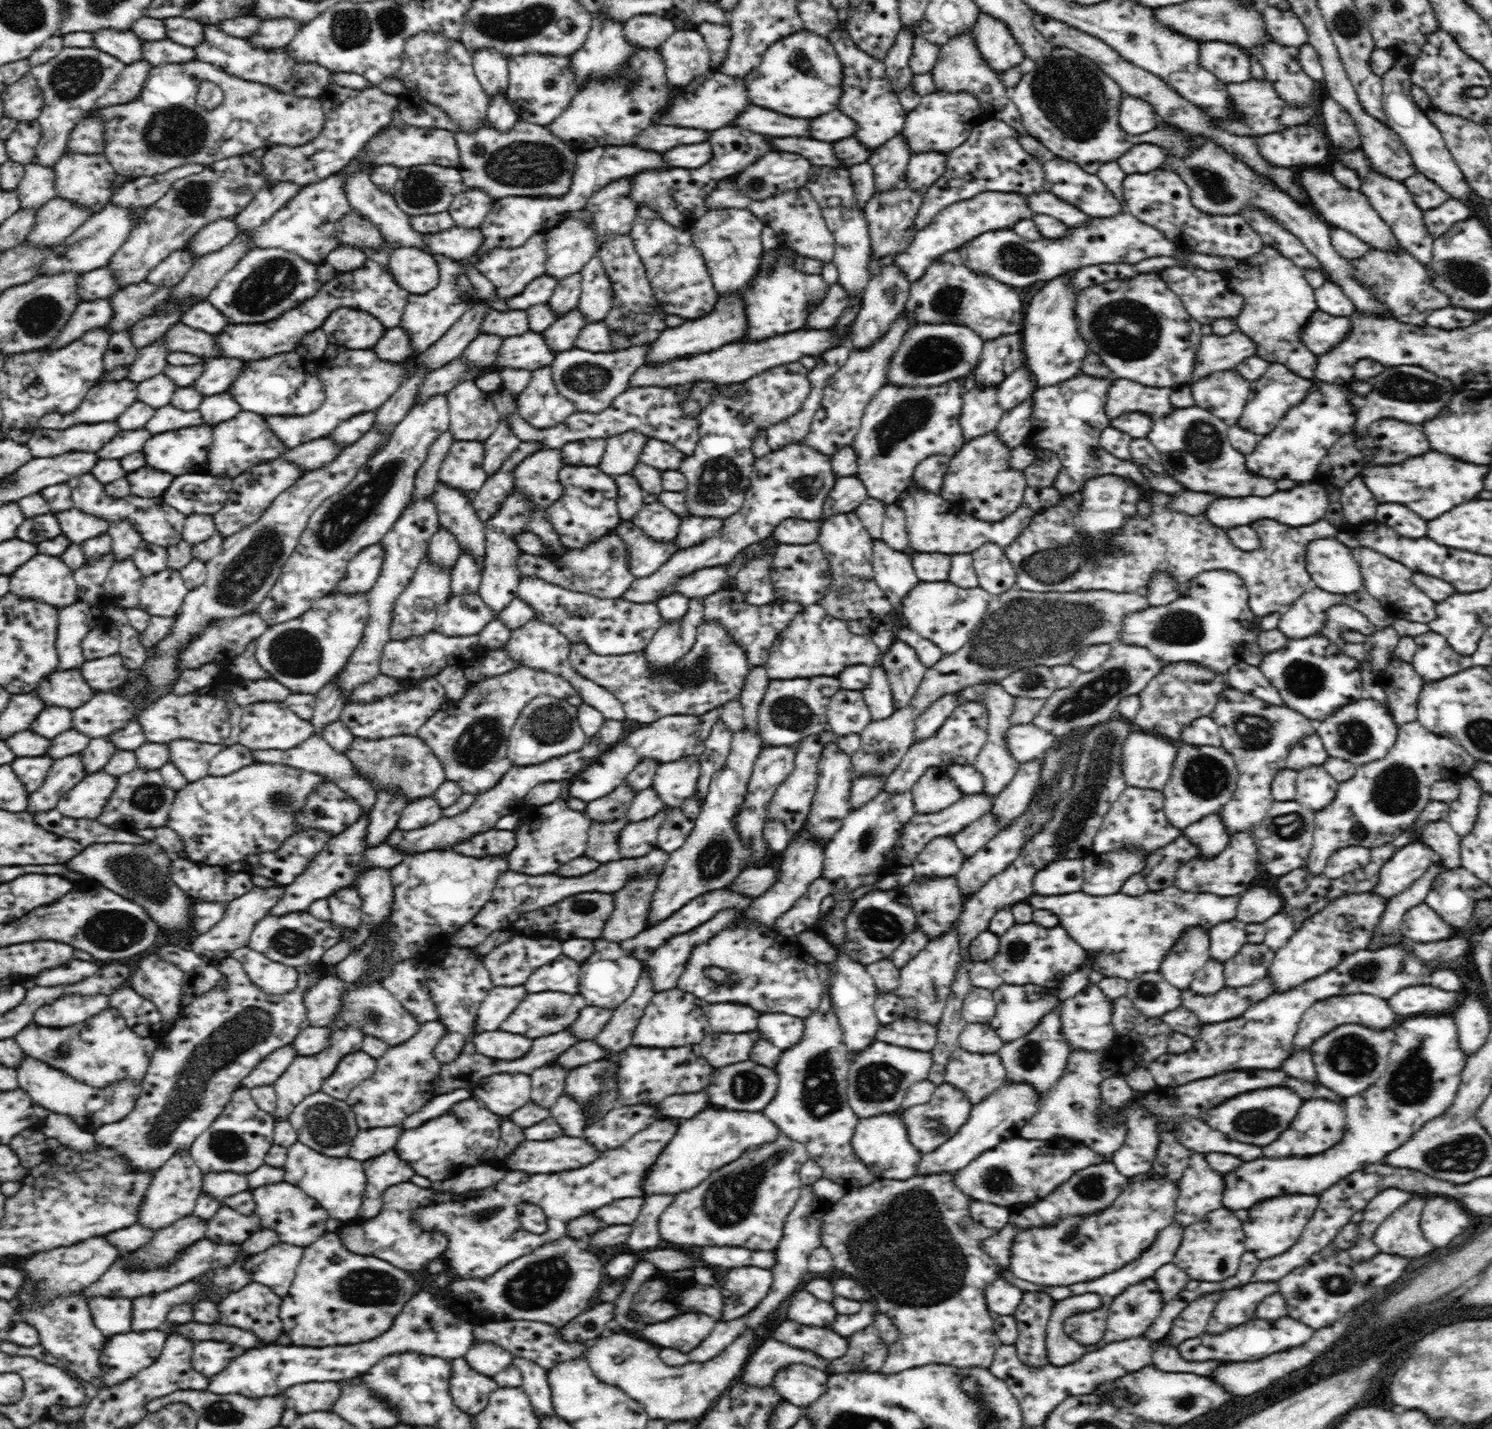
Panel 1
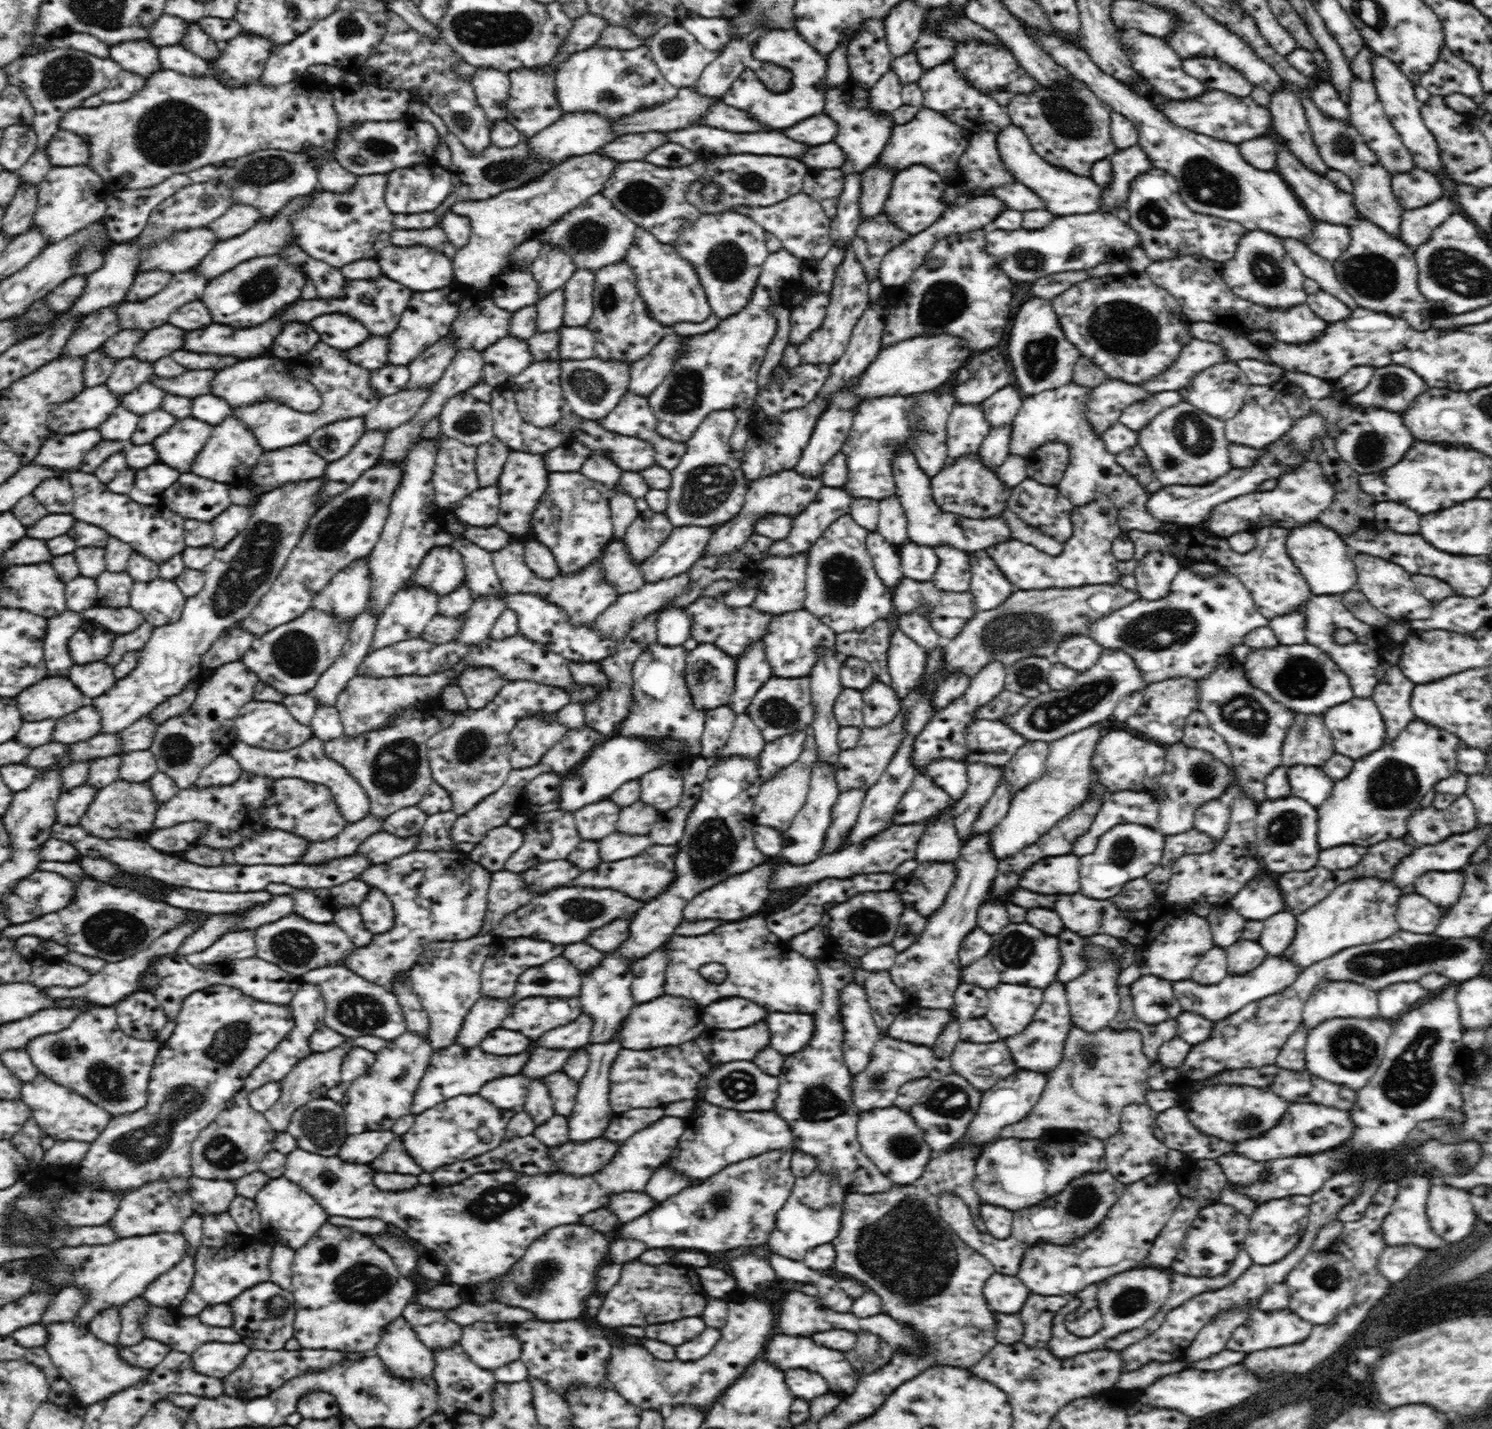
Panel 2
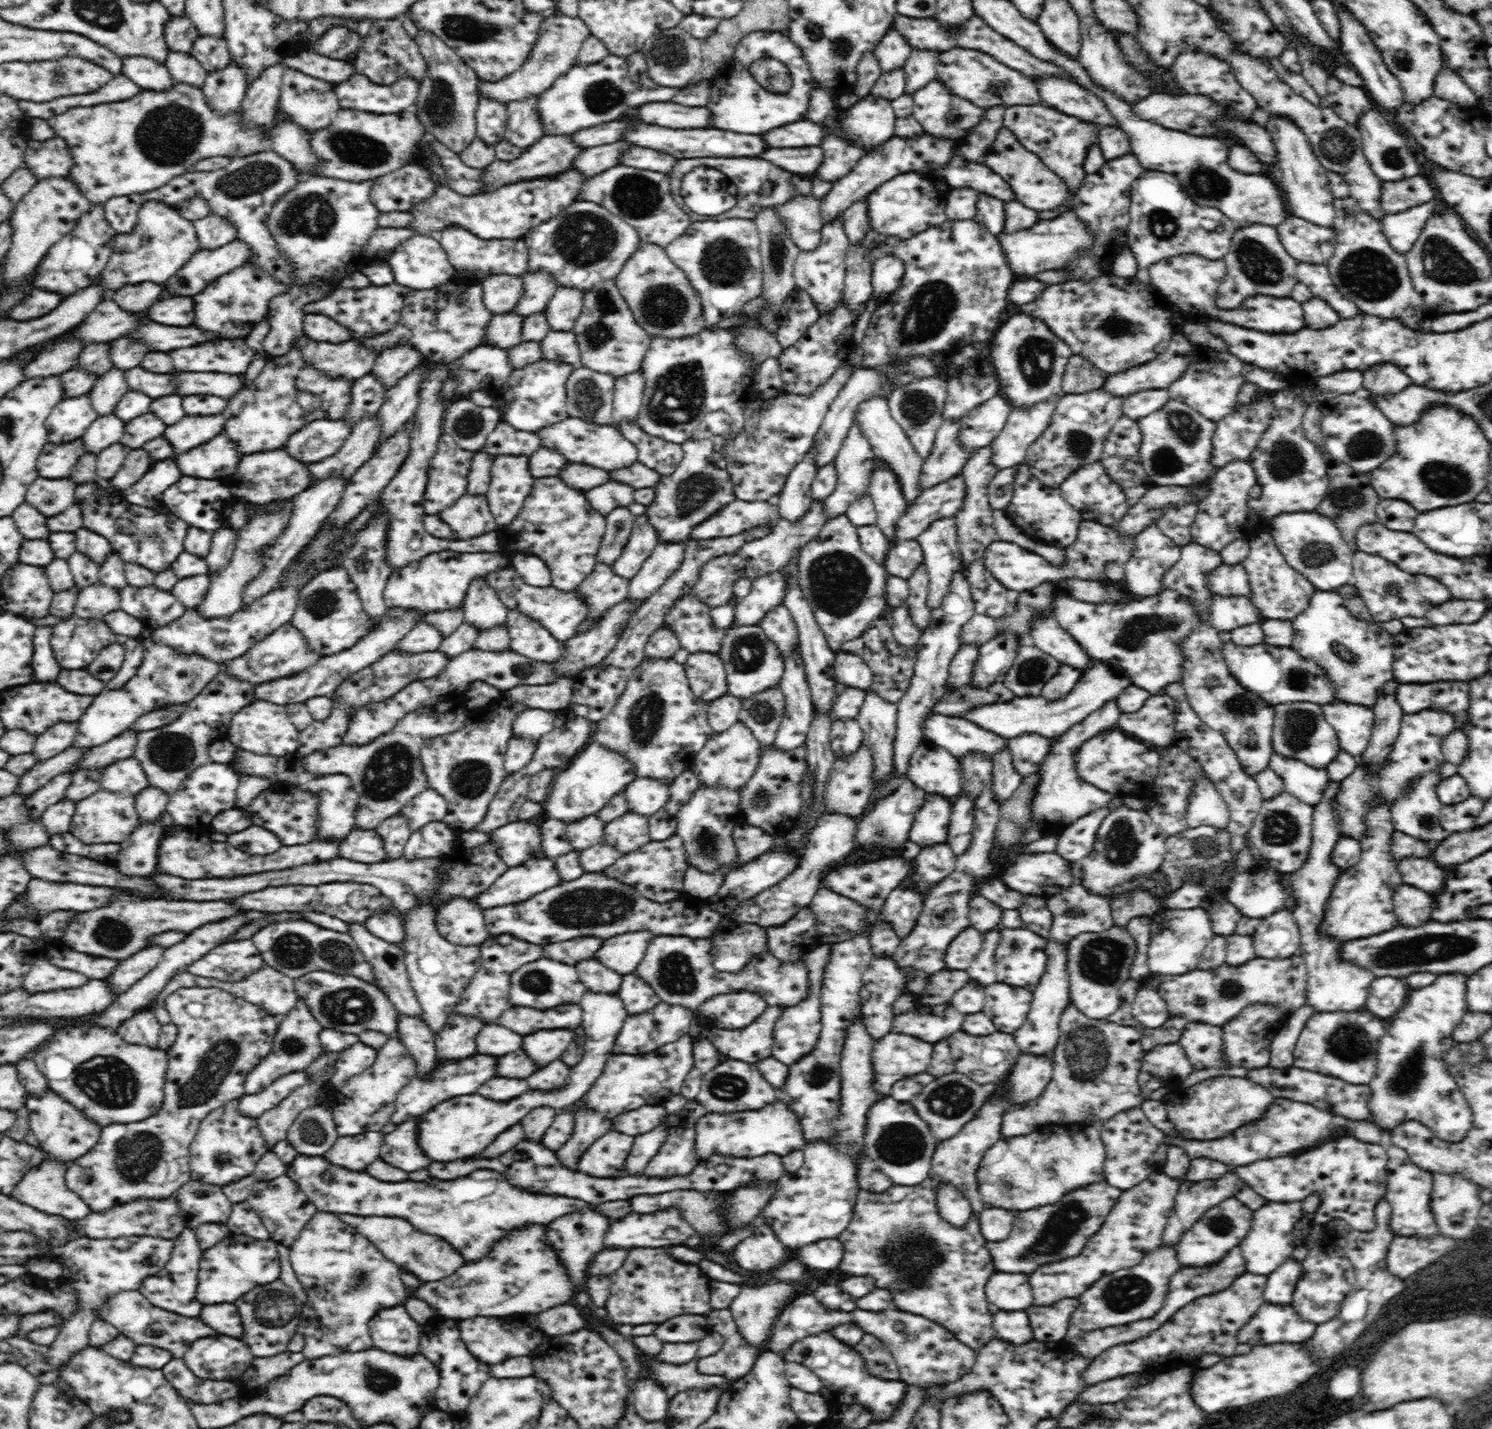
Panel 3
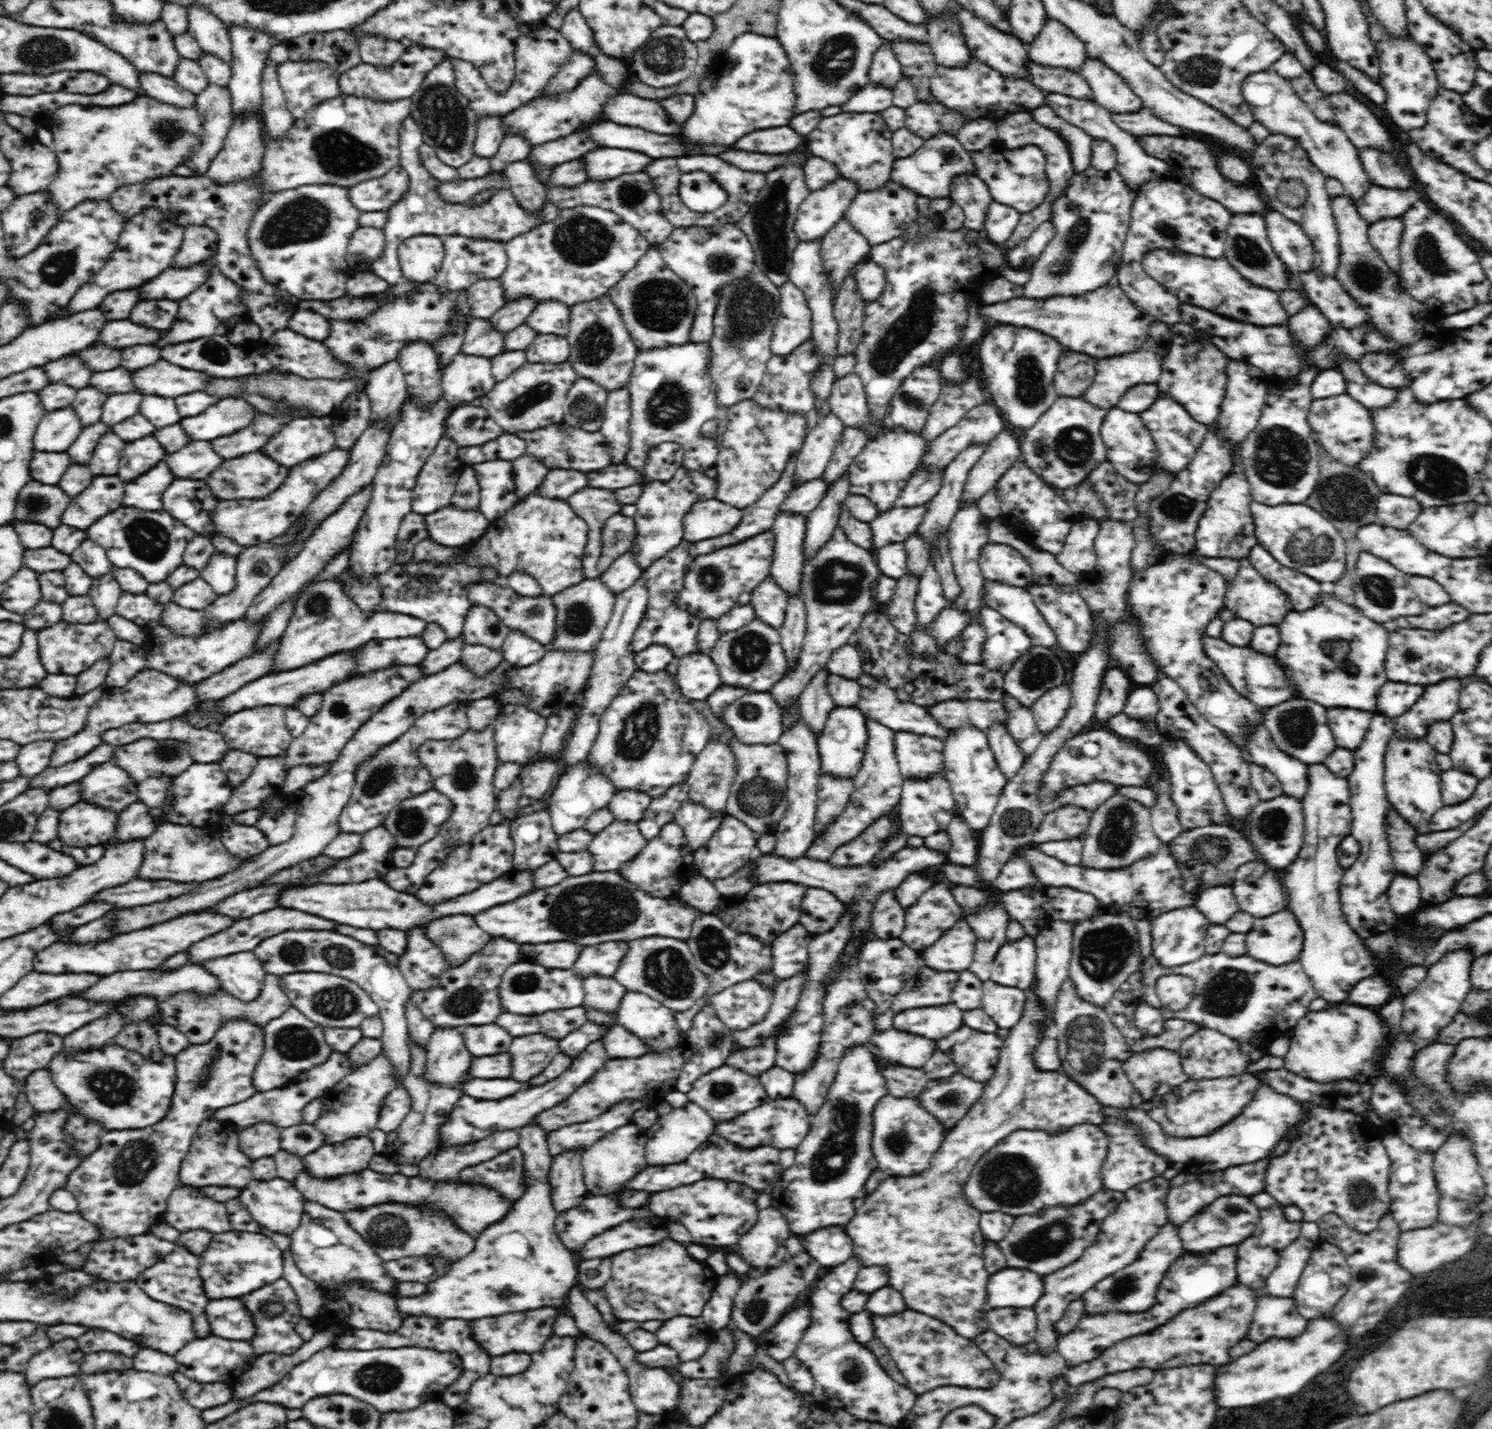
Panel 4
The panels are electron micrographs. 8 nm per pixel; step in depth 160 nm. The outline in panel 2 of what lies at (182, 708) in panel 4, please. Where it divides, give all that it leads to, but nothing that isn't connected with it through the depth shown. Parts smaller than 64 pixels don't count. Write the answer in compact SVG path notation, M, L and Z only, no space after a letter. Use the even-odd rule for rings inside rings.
M323 476L312 478L312 480L290 482L290 484L284 484L284 486L274 488L274 490L262 493L259 496L246 528L241 530L236 538L224 546L222 550L217 550L214 558L204 568L204 588L198 594L185 598L180 620L172 624L154 627L148 642L139 650L136 668L128 676L117 680L110 690L91 700L91 705L97 708L101 718L102 730L100 730L100 733L116 735L122 730L126 730L133 722L144 716L149 716L152 709L155 709L162 702L180 694L190 682L197 681L200 670L202 670L202 666L200 666L202 654L227 629L246 618L260 602L260 598L270 590L274 580L278 578L290 553L302 539L310 517L320 508L320 506L317 506L317 502L319 501L318 495L322 485Z

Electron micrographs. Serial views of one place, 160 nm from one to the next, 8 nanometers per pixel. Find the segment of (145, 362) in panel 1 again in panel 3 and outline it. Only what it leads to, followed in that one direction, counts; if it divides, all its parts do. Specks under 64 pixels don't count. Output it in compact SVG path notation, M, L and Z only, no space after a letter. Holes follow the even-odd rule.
M112 367L95 380L96 386L87 393L88 399L90 399L92 407L97 410L98 416L112 413L122 396L130 391L124 378L125 372L126 370Z

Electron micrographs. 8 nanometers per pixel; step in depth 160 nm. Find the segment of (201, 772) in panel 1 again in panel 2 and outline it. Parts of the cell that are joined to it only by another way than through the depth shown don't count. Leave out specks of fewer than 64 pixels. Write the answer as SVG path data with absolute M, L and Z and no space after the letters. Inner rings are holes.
M241 660L214 669L209 679L200 683L192 706L182 716L165 720L157 726L156 738L149 750L158 763L158 771L168 775L178 788L191 788L200 772L214 758L229 753L237 742L234 718L240 708L253 699L258 681L257 674L248 670Z

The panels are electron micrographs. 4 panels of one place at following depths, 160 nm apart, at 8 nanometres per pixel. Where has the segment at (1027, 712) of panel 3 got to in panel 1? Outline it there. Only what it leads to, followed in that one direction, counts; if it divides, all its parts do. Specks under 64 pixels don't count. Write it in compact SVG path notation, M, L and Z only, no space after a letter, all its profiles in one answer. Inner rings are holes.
M1114 644L1109 657L1098 668L1080 673L1068 688L1057 688L1052 692L1031 723L1038 729L1054 735L1058 741L1073 731L1089 730L1116 716L1120 699L1131 694L1138 695L1154 676L1160 674L1162 668L1163 662L1153 656L1147 648Z

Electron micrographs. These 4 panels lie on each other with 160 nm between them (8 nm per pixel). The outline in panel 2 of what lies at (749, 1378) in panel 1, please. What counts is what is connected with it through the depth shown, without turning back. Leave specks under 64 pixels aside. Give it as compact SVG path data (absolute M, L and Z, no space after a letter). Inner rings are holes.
M775 1331L776 1336L772 1336L765 1344L761 1358L772 1363L776 1368L785 1371L788 1369L803 1368L810 1372L818 1373L828 1381L829 1390L841 1397L841 1400L851 1395L856 1386L860 1374L852 1367L844 1352L820 1346L812 1338L802 1338L801 1336L782 1336L782 1333Z

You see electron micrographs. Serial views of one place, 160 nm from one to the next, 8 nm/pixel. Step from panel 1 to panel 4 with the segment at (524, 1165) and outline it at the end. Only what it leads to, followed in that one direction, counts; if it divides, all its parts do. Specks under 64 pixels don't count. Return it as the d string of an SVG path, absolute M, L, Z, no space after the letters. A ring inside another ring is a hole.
M634 1123L627 1124L626 1126L619 1126L610 1132L610 1134L604 1134L600 1140L596 1140L588 1150L582 1154L582 1168L584 1168L584 1184L588 1188L590 1194L594 1196L608 1196L608 1194L620 1194L622 1190L622 1184L630 1182L640 1170L646 1168L646 1158L644 1158L644 1146L646 1146L646 1136L644 1132L638 1130L638 1126L634 1126Z

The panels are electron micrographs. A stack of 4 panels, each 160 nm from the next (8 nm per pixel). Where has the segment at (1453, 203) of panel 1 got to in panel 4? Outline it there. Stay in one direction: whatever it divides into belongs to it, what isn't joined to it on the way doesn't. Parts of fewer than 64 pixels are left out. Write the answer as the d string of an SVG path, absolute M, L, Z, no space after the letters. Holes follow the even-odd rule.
M1384 218L1373 222L1367 230L1371 245L1380 251L1380 256L1392 271L1399 273L1400 243L1403 237L1403 218Z

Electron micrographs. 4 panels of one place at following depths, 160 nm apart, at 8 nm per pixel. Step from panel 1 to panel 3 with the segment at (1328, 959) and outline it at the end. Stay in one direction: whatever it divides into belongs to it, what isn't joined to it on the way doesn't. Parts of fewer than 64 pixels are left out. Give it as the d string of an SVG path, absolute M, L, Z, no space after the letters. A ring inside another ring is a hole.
M1386 802L1371 806L1363 817L1367 831L1359 840L1362 848L1360 862L1346 869L1336 880L1324 910L1324 920L1318 928L1322 935L1343 943L1360 937L1371 937L1399 925L1392 910L1392 894L1394 888L1402 884L1402 876L1396 870L1396 860L1390 852L1392 833L1395 831L1390 806Z

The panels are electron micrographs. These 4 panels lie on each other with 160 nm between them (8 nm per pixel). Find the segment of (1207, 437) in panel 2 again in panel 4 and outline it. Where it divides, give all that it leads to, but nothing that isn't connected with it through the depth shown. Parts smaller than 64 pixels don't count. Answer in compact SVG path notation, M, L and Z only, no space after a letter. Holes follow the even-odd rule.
M1160 391L1156 402L1139 414L1148 427L1152 440L1156 443L1156 463L1153 464L1153 473L1172 473L1175 476L1190 464L1192 458L1202 444L1210 426L1200 424L1178 402Z

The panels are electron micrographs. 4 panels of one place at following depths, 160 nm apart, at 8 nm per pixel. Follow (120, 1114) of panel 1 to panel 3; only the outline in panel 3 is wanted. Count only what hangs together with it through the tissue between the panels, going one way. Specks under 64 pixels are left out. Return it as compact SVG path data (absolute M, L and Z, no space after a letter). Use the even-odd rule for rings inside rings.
M46 1088L42 1096L30 1093L25 1106L29 1111L30 1128L38 1140L39 1149L45 1152L45 1158L71 1164L76 1158L92 1150L100 1138L102 1126L83 1116L75 1106L66 1102L50 1088Z

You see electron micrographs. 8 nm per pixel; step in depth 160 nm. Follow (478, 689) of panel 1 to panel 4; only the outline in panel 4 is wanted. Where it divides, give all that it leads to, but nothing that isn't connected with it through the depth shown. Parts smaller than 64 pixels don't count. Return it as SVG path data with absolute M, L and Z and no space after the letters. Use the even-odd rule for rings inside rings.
M493 724L486 726L484 731L468 730L461 738L457 740L428 740L420 746L419 758L421 765L424 766L432 776L434 789L439 790L441 794L448 796L453 803L453 812L448 816L448 820L440 825L436 836L419 846L416 851L414 862L407 868L391 869L386 875L380 878L390 888L405 893L415 894L418 892L421 884L431 874L456 847L462 846L471 841L471 838L478 834L482 829L490 824L492 816L497 806L497 794L493 785L494 774L498 768L498 754L496 754L496 741L494 741Z

